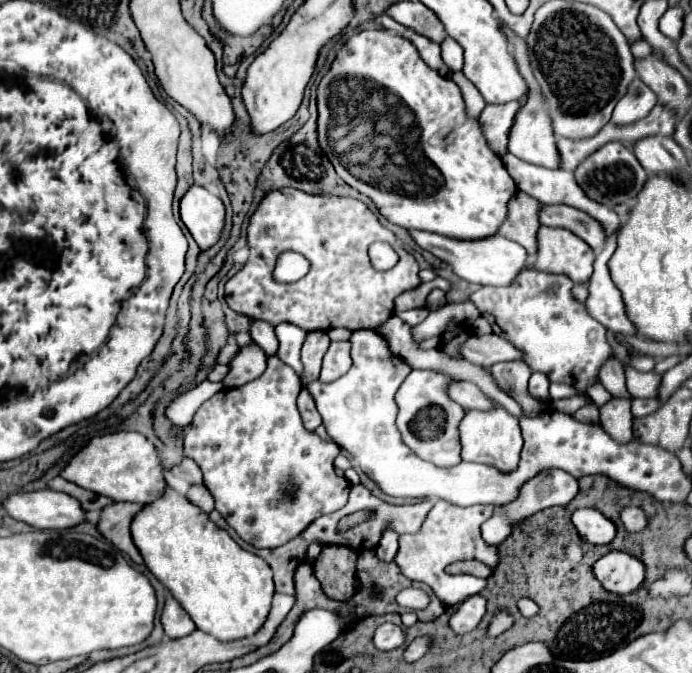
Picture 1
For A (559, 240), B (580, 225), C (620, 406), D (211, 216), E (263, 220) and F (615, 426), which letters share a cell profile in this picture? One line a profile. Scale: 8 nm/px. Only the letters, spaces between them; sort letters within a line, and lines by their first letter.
A
B
C F
D
E

